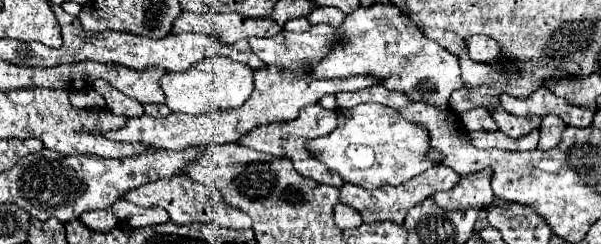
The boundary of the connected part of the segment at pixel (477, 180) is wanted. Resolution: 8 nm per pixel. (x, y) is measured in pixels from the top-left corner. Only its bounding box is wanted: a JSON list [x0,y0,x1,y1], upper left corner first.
[433,170,493,210]

